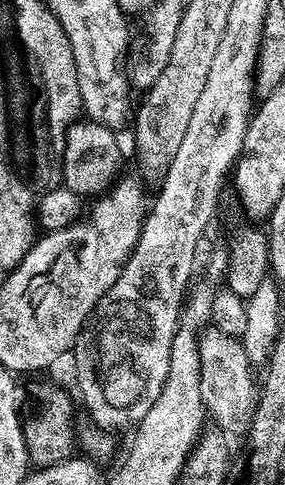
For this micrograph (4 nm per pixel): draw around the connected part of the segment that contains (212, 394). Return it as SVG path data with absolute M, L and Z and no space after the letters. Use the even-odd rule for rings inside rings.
M213 329L213 332L206 335L203 343L197 352L197 361L201 365L201 392L203 393L204 405L208 414L218 422L216 423L222 430L232 435L240 435L248 432L252 426L253 416L257 411L257 404L260 402L260 390L255 385L251 361L246 349L243 347L244 342L240 338L233 337L224 333L220 329Z

